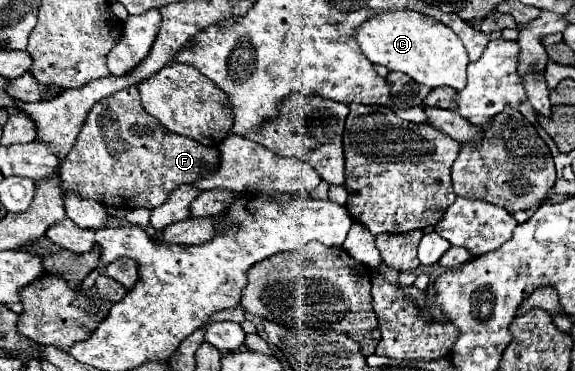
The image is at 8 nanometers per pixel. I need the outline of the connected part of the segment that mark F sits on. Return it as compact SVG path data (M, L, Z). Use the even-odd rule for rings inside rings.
M136 86L98 100L60 166L60 190L114 208L152 208L180 184L192 184L220 166L220 152L192 138L166 132L142 104Z

